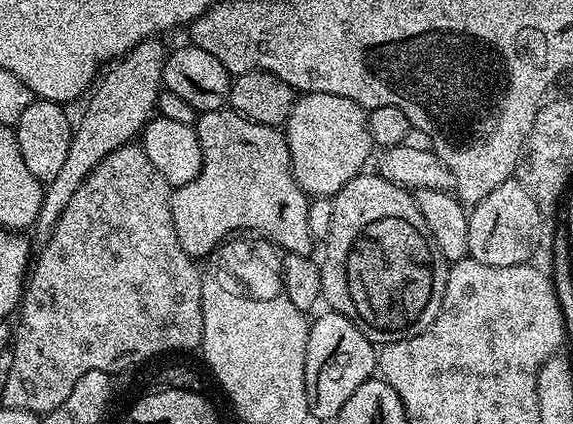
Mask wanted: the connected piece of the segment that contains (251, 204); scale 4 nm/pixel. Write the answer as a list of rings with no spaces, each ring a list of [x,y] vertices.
[[[224,107],[217,111],[209,111],[208,113],[199,113],[194,127],[197,139],[201,143],[203,167],[193,183],[185,183],[185,187],[174,190],[171,195],[173,227],[177,227],[177,240],[181,243],[184,251],[193,258],[206,259],[215,252],[218,245],[223,244],[232,235],[238,234],[240,231],[250,231],[252,234],[270,241],[276,249],[284,254],[296,253],[297,255],[305,255],[306,257],[312,256],[313,250],[311,248],[317,245],[317,239],[309,231],[309,198],[304,193],[303,188],[297,183],[297,179],[295,178],[296,170],[294,168],[291,169],[291,165],[293,166],[293,150],[288,145],[286,136],[276,126],[258,125],[256,121],[243,117],[236,109],[230,107]]]

